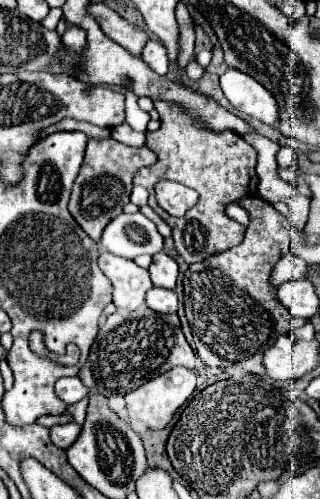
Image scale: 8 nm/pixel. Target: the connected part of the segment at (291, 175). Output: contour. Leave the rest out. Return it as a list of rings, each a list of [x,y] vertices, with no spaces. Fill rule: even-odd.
[[[293,165],[293,167],[289,167],[289,169],[281,169],[281,167],[277,167],[277,175],[279,175],[283,181],[291,183],[291,185],[295,185],[295,183],[297,183],[297,179],[301,177],[301,175],[299,175],[299,167],[297,167],[297,165]]]

